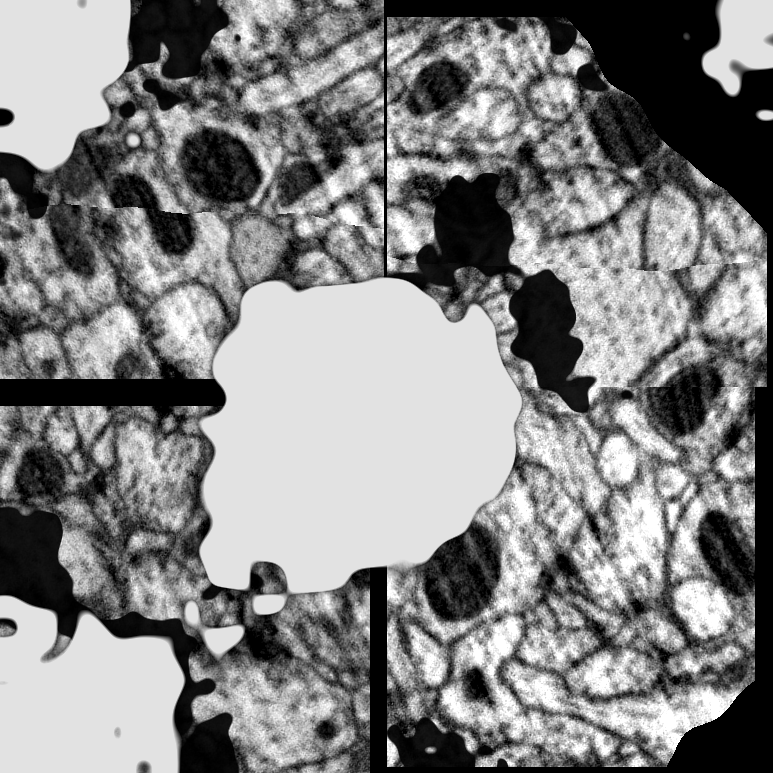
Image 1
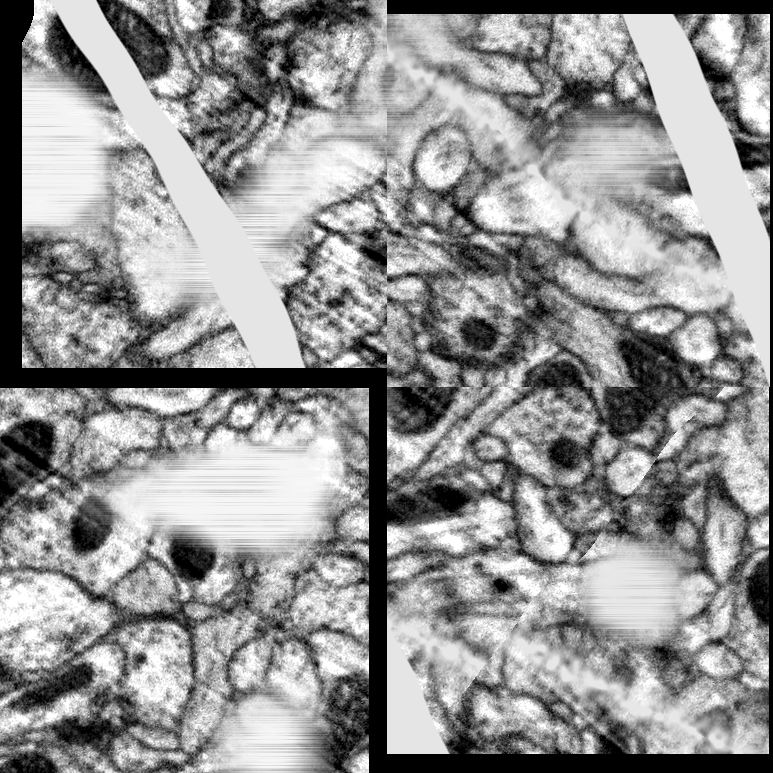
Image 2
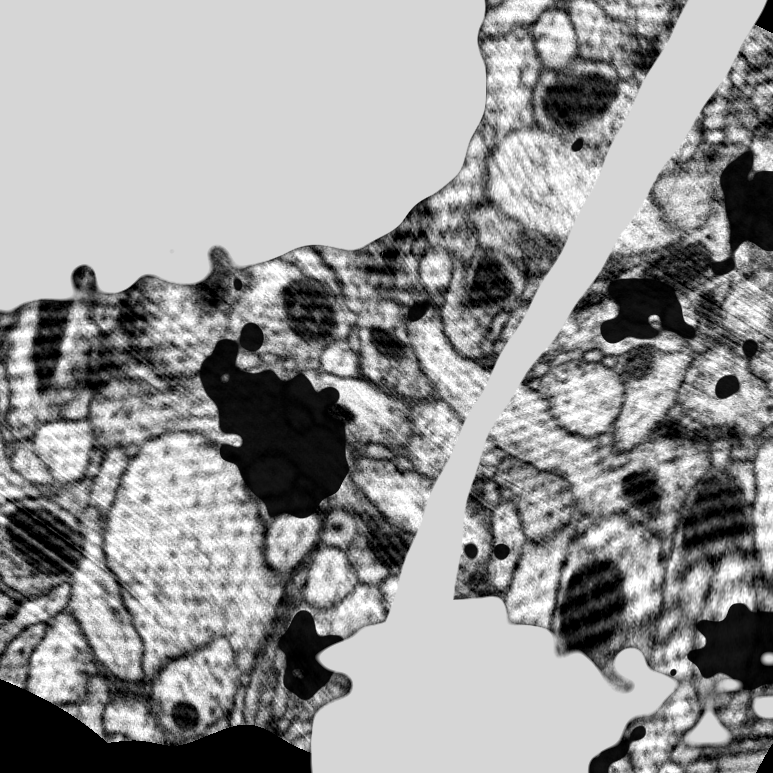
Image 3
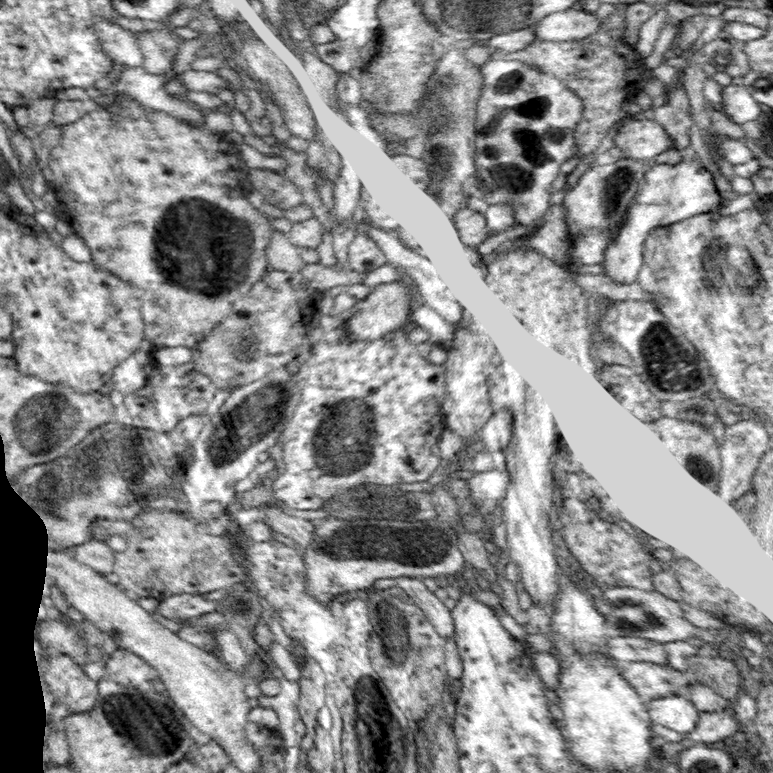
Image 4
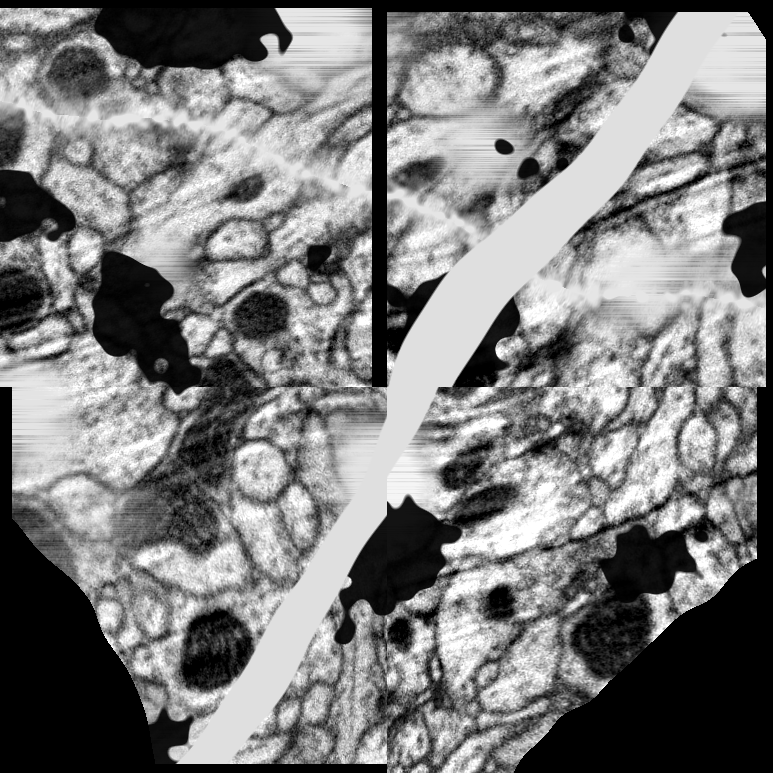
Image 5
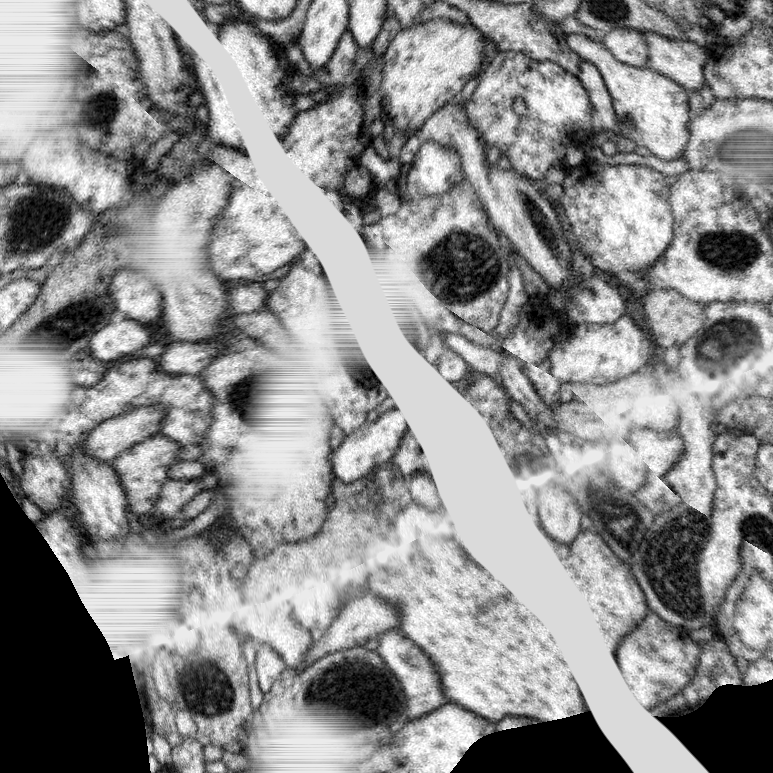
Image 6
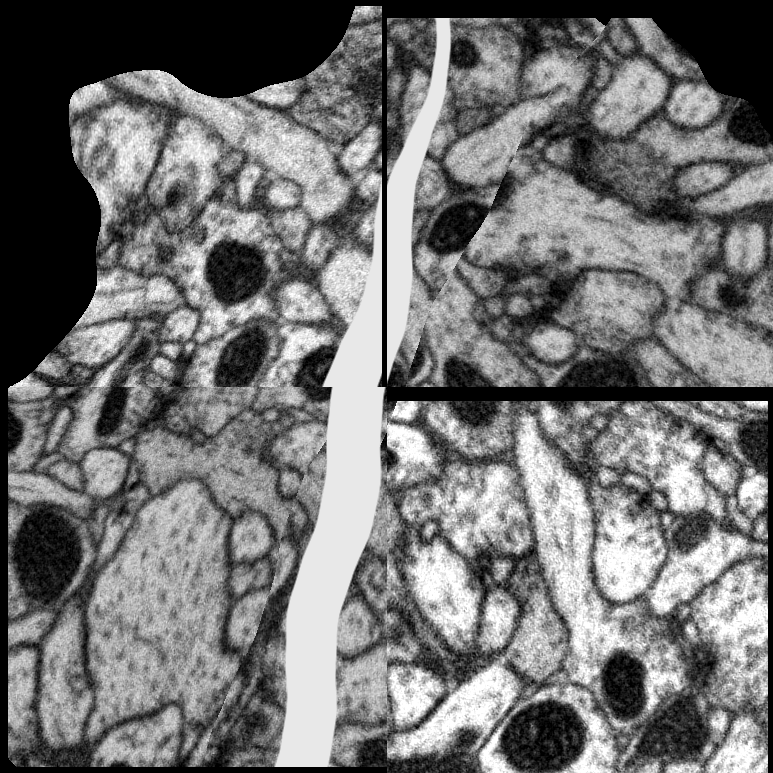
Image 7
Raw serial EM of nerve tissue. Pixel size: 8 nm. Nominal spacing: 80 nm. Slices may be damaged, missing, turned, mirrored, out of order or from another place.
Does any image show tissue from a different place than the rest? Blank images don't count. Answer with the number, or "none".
4

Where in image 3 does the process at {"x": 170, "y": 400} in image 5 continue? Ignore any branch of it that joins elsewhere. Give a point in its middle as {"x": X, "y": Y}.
{"x": 287, "y": 540}

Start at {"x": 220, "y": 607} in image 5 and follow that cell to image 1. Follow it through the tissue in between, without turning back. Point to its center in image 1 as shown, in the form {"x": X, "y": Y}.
{"x": 494, "y": 50}

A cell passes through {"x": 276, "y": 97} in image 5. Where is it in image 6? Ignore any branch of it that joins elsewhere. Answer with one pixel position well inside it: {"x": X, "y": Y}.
{"x": 120, "y": 433}

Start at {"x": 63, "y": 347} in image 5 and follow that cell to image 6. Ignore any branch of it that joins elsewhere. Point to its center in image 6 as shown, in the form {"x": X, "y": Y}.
{"x": 415, "y": 671}

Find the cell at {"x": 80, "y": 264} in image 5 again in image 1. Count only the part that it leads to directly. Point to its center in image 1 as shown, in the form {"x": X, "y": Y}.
{"x": 619, "y": 461}

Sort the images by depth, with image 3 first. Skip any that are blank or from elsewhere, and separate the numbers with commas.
3, 7, 1, 6, 2, 5

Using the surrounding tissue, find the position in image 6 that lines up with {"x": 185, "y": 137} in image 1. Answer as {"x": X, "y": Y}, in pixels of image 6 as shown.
{"x": 761, "y": 328}

